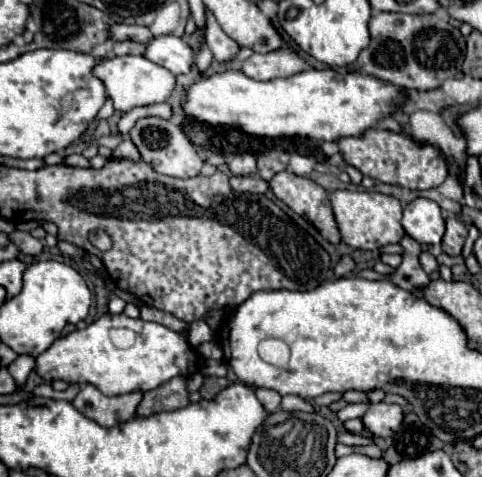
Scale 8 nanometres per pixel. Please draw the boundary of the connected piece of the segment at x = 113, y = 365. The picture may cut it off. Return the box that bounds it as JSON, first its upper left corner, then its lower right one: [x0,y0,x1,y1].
[36,314,198,396]

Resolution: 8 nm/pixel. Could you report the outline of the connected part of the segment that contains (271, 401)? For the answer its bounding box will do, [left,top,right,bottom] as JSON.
[256,388,282,414]

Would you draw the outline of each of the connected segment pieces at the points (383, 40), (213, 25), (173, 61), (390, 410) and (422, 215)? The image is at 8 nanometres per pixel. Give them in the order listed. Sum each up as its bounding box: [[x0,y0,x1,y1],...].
[[358,12,466,90],[206,10,240,62],[144,34,194,74],[362,402,404,438],[402,198,444,244]]

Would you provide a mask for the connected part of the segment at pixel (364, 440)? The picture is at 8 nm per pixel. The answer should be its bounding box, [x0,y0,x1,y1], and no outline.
[338,432,372,446]

